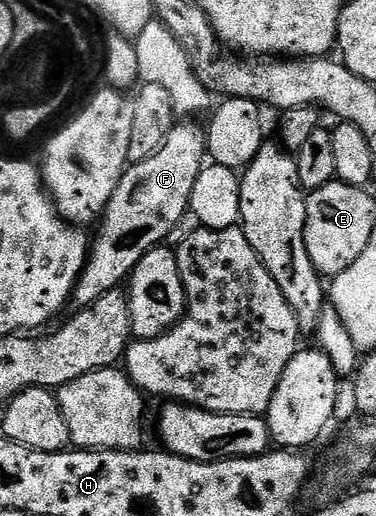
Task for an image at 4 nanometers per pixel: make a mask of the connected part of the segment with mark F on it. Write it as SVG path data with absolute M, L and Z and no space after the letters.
M178 121L155 156L134 162L126 169L96 227L97 235L92 235L89 257L73 290L74 307L88 308L107 292L118 289L132 274L135 264L149 250L162 245L165 237L180 224L181 217L190 213L191 192L207 158L206 131L193 122L196 121Z

